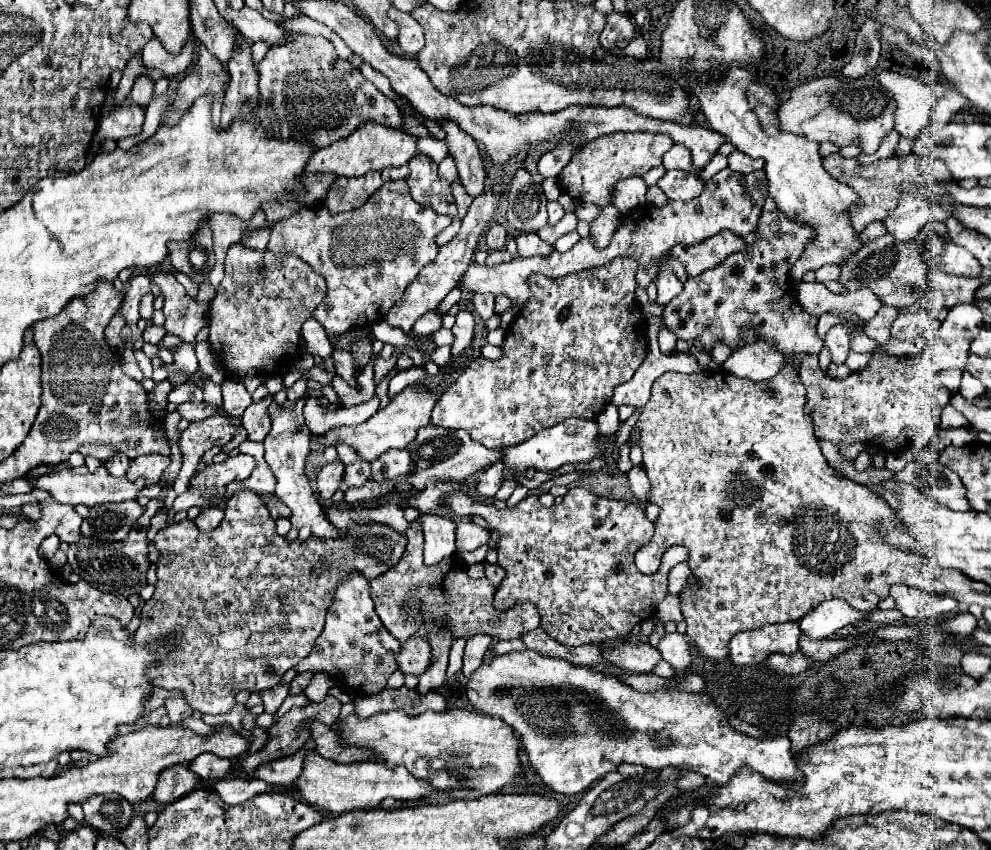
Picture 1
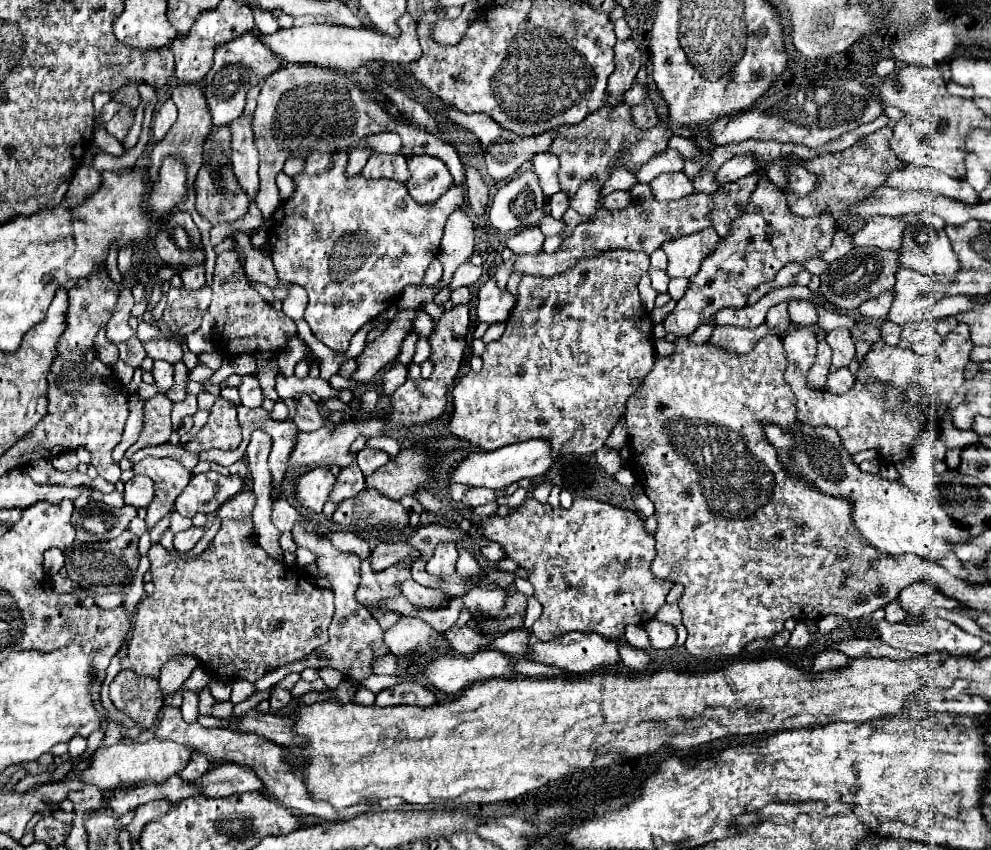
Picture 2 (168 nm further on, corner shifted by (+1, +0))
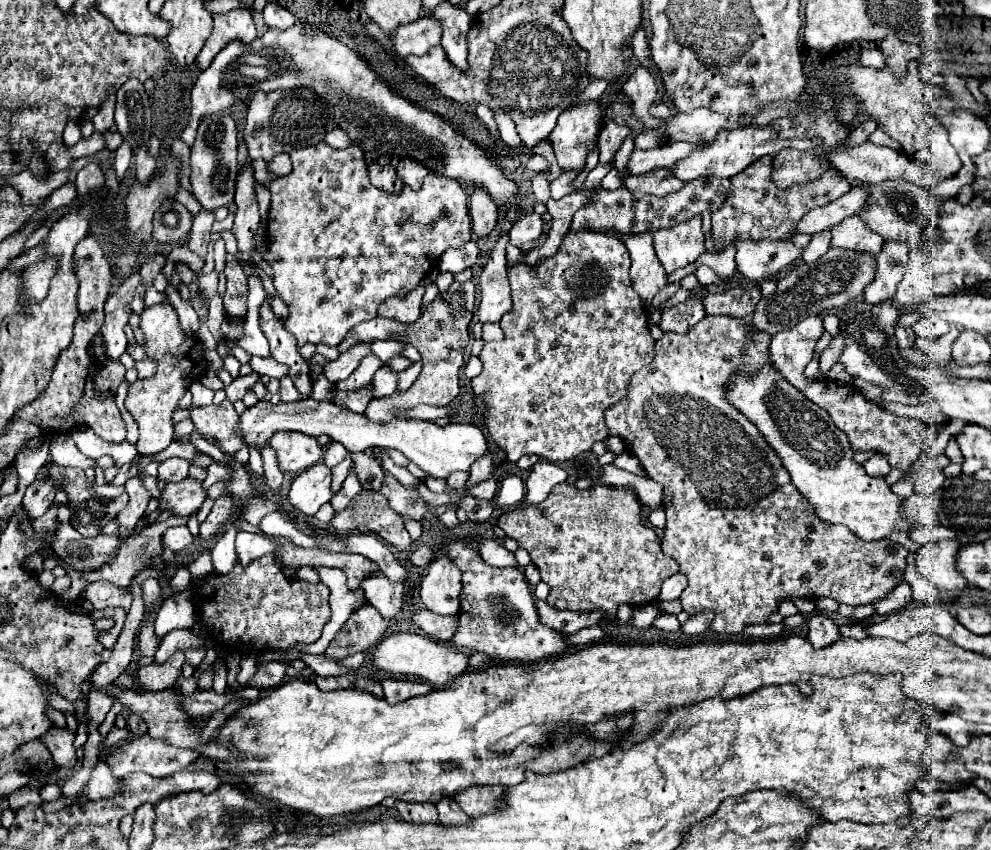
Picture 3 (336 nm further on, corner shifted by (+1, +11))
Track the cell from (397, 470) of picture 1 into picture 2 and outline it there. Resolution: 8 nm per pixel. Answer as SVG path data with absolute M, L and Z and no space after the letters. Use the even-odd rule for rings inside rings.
M364 447L360 451L360 455L356 457L356 463L364 471L366 477L370 477L376 469L380 469L388 461L390 461L390 455L388 453L380 451L380 449L370 449L370 447Z

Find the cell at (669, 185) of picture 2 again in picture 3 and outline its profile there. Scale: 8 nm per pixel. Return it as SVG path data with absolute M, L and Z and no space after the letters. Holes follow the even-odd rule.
M656 168L644 176L628 176L624 180L624 186L630 190L630 194L640 200L646 194L670 194L684 186L684 182L676 180L668 168Z

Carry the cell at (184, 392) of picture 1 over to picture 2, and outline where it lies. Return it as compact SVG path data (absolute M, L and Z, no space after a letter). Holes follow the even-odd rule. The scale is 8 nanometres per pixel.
M186 395L184 401L174 403L174 407L172 407L172 425L174 425L174 429L178 429L182 425L184 417L194 415L196 411L198 411L198 407L196 407L196 395Z

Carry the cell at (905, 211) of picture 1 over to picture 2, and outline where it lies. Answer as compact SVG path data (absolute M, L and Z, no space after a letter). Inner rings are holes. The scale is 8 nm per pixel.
M876 215L870 217L868 223L852 235L852 243L860 245L874 245L882 249L900 249L902 245L902 231L906 229L906 221L902 217L884 217Z

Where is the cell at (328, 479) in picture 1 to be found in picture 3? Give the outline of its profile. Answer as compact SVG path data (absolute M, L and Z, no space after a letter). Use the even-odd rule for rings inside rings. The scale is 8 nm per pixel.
M314 464L312 468L304 470L290 486L288 492L288 502L302 512L304 516L312 518L322 504L330 502L332 498L332 490L330 490L330 480L332 480L332 472L328 466Z

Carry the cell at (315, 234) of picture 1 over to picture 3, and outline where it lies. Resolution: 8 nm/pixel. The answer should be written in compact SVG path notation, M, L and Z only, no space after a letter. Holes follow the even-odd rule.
M320 142L312 148L300 148L296 152L290 152L292 158L292 174L288 174L284 180L276 180L270 184L270 192L272 192L272 202L270 202L270 214L268 214L268 232L266 232L266 242L268 242L268 254L264 256L264 260L270 264L270 268L274 270L274 288L280 294L280 298L288 304L290 308L290 318L286 320L288 330L296 336L298 346L304 346L306 342L312 344L328 344L328 346L338 346L340 340L344 340L344 336L360 322L372 320L376 318L376 310L378 306L392 296L398 296L402 290L412 292L422 278L428 276L430 270L436 268L440 256L448 250L448 248L462 248L468 240L470 240L470 208L468 208L468 196L464 192L464 188L460 184L456 184L456 180L444 180L444 176L432 176L428 174L422 188L420 190L412 190L412 188L404 188L402 194L394 196L388 194L376 186L370 184L368 178L368 164L364 160L364 152L356 146L348 146L344 150L334 150L330 148L326 142Z

